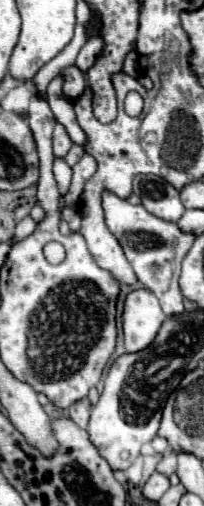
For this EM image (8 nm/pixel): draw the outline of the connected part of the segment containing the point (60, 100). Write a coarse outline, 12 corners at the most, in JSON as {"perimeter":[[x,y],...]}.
{"perimeter":[[62,75],[46,89],[56,121],[66,127],[76,145],[88,137],[76,121],[72,101],[64,97]]}

